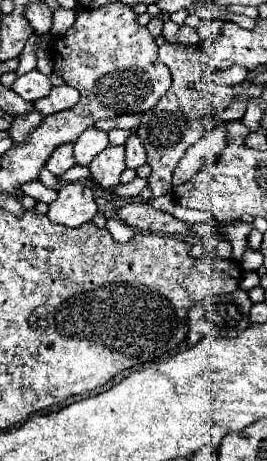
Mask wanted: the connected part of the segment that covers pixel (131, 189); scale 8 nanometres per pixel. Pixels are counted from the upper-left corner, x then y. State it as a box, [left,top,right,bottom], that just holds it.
[113,177,149,199]

